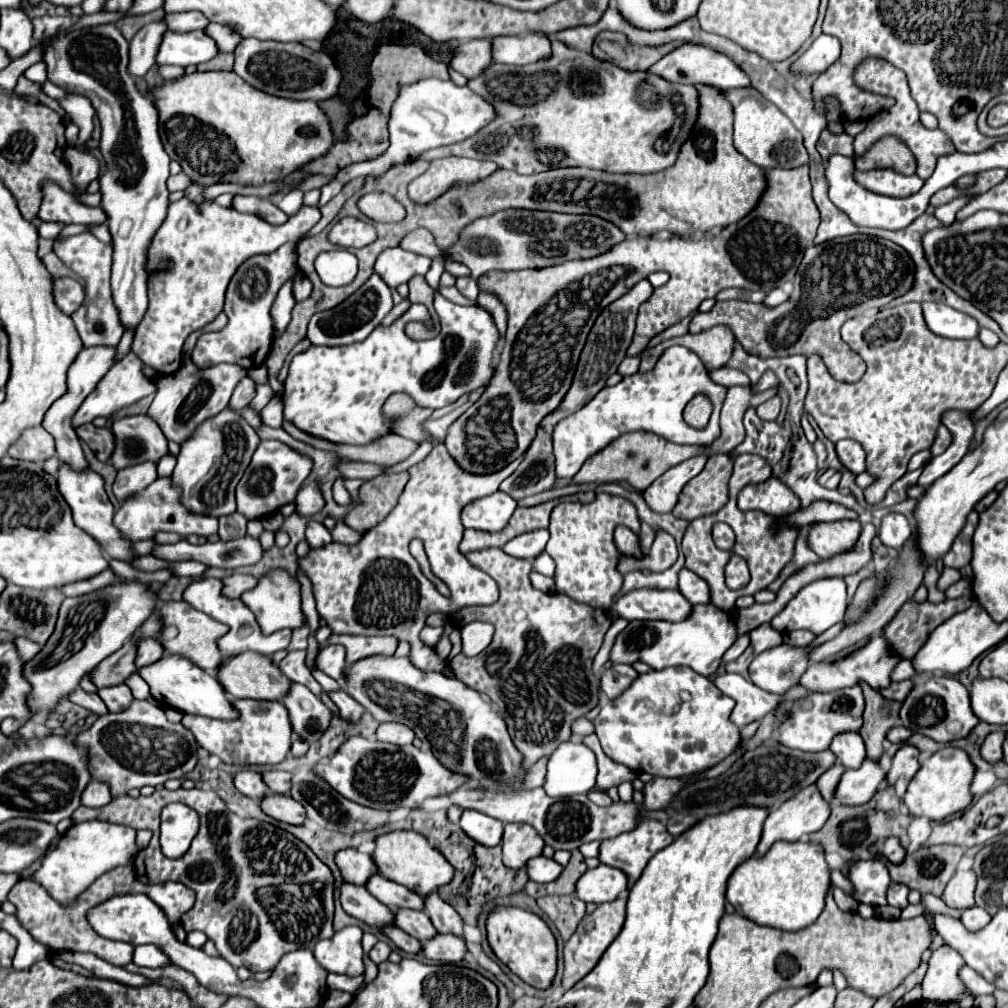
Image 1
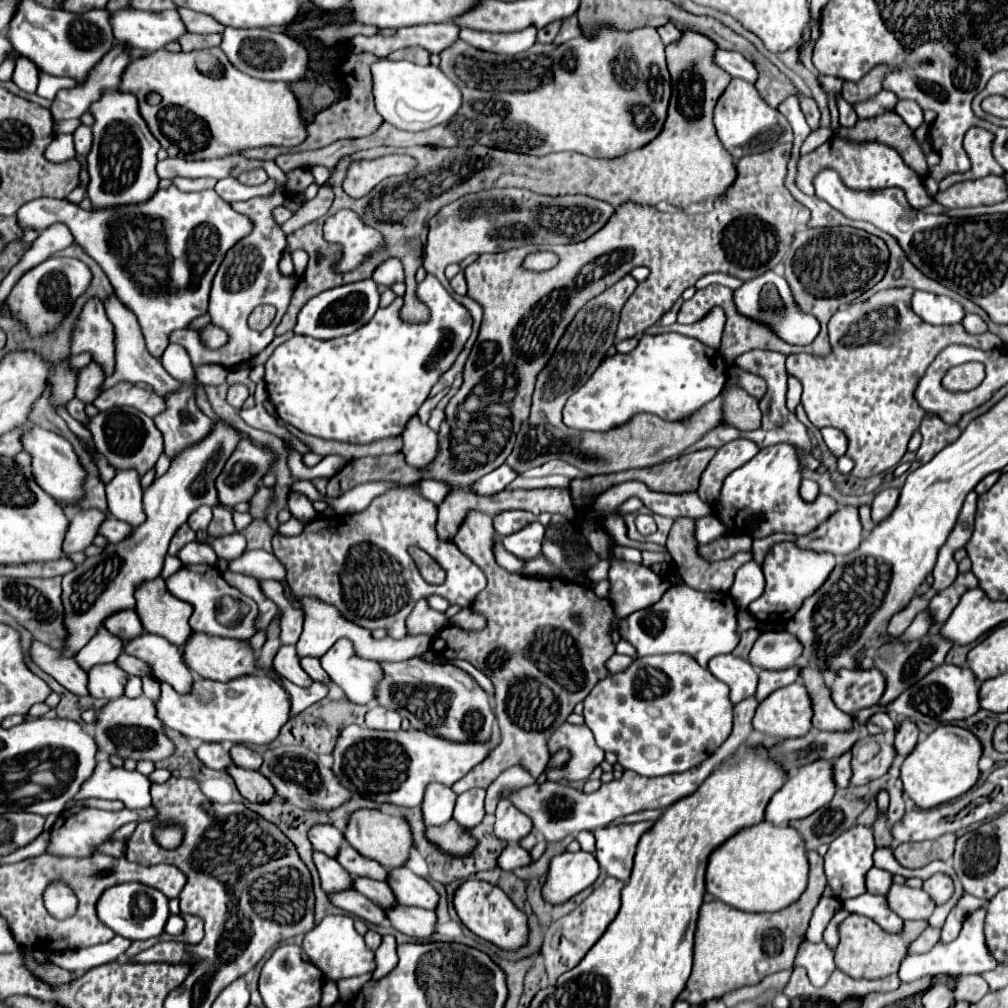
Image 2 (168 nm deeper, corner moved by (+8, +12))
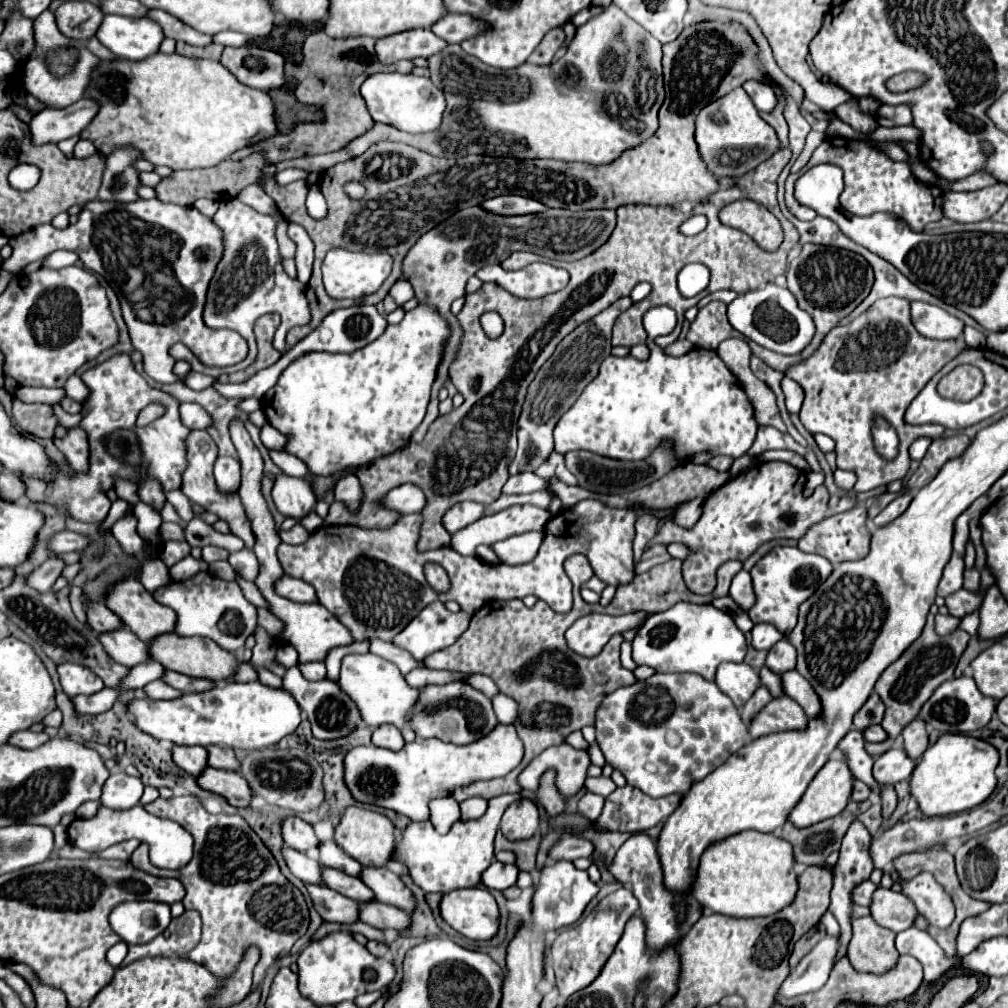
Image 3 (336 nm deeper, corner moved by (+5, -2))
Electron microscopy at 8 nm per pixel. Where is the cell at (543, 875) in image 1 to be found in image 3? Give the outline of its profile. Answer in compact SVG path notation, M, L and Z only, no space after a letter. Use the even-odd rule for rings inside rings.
M493 862L483 874L481 874L481 882L485 888L495 888L495 890L505 890L509 886L515 884L517 880L517 866L515 864L501 864L501 862Z

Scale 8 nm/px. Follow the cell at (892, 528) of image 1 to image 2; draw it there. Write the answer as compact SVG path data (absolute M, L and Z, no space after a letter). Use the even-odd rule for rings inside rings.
M886 488L886 490L876 494L876 498L874 498L872 506L870 506L874 524L880 524L882 520L888 518L888 514L892 514L892 510L898 504L898 494L900 494L900 490L896 490L896 488Z

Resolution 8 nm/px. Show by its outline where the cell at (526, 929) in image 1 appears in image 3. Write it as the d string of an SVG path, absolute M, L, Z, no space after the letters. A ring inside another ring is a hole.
M461 888L441 896L441 918L471 940L491 940L499 928L499 908L485 888Z

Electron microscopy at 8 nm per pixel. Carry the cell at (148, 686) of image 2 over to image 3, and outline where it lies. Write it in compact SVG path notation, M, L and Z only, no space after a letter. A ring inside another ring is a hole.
M155 680L147 684L145 692L147 692L147 698L153 698L153 700L173 700L173 698L183 696L183 692L171 688L169 684L163 684L163 680Z

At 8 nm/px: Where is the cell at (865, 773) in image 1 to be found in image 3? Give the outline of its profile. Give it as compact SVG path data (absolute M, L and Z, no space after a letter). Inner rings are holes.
M893 748L893 750L885 752L883 756L875 758L873 778L879 784L897 784L901 780L911 778L915 764L917 762L913 758L909 758L903 748Z

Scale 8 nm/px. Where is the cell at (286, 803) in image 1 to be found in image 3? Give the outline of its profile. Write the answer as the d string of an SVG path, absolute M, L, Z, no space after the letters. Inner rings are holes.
M207 766L195 780L199 788L223 796L231 806L247 806L253 794L247 788L247 782L233 770L217 770Z

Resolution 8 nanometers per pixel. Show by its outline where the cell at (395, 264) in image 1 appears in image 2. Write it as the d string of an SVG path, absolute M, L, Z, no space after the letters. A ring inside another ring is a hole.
M388 258L384 260L372 274L376 284L384 284L384 286L392 286L394 282L402 282L404 280L404 270L402 270L402 262L398 258Z

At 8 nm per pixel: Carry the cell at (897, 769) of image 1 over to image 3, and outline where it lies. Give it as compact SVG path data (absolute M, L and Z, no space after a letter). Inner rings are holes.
M915 718L911 724L905 726L903 730L903 742L905 742L905 750L909 752L909 756L913 760L919 760L923 756L923 752L927 750L927 728L925 728L925 720Z

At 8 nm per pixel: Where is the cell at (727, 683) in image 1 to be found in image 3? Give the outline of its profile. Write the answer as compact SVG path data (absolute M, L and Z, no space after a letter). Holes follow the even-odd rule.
M723 662L717 668L715 684L733 700L737 708L743 708L743 704L753 696L755 688L761 684L759 674L755 668L751 668L745 662Z

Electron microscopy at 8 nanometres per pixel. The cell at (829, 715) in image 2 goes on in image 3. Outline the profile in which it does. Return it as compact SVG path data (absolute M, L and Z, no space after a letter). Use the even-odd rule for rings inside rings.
M797 670L783 672L779 678L781 678L781 688L783 688L785 696L793 698L805 710L805 714L809 718L819 716L819 712L821 712L819 696L815 694L815 690L811 688L811 684Z

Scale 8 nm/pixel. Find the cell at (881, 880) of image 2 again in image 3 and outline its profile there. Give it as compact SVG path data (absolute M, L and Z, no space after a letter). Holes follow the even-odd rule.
M863 880L861 884L857 884L853 890L851 890L851 898L855 904L861 904L861 906L869 906L871 904L871 892L875 892L875 884L871 880Z

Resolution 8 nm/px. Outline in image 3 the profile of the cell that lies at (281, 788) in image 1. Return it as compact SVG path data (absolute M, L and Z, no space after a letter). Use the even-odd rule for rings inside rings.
M207 746L207 766L221 768L221 770L237 770L239 760L235 758L235 752L231 748Z

